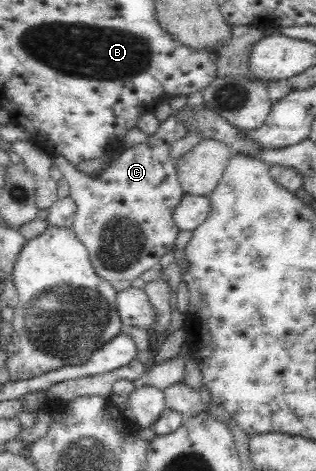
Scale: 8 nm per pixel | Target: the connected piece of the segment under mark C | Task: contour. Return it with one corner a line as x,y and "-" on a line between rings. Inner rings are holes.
174,113
169,114
167,118
161,120
158,126
158,129
153,134
148,134
146,136
146,140
144,142
135,144
130,148
121,147
118,150
118,153
111,158
110,166
106,170
103,171
101,175
96,176
87,176
79,169
76,169
72,164
69,164
67,160
62,158
62,156
57,156
53,160
53,164
57,164
60,166
60,170
63,174
63,179
69,185
69,195
75,201
76,209
74,214
74,219
72,220
71,229
76,234
77,240
80,240
87,249
89,260
92,266
92,269
95,271
95,274
101,279
106,280
107,282
119,282
119,280
125,280
125,282
132,282
135,278
139,278
143,272
149,270
150,268
155,267
159,264
159,258
164,254
167,254
170,250
173,250
173,246
175,246
176,241
175,237
179,231
177,225
174,223
172,212
175,206
177,206
178,200
180,196
185,192
181,188
176,168
174,167
174,160
171,157
171,153
169,153
171,143
177,140
177,136
175,135
175,130
177,130
177,124
179,124
179,119
177,119
177,115

